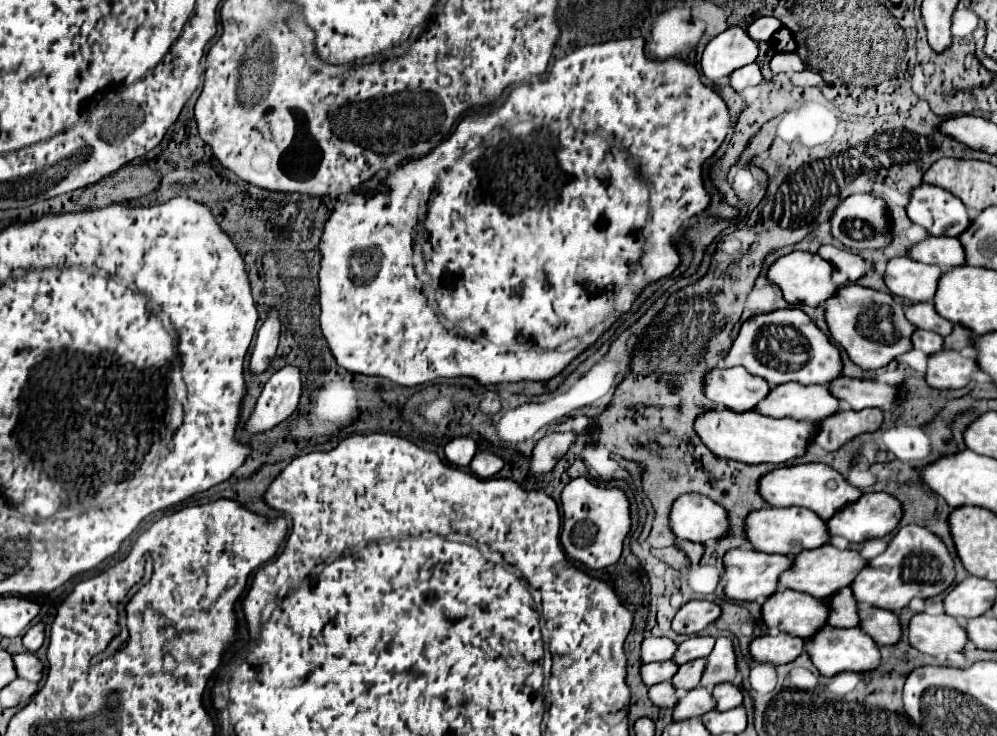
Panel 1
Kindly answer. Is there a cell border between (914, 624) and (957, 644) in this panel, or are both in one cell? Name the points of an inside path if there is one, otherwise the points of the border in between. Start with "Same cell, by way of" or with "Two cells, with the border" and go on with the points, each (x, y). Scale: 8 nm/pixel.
Same cell, by way of (934, 637)

